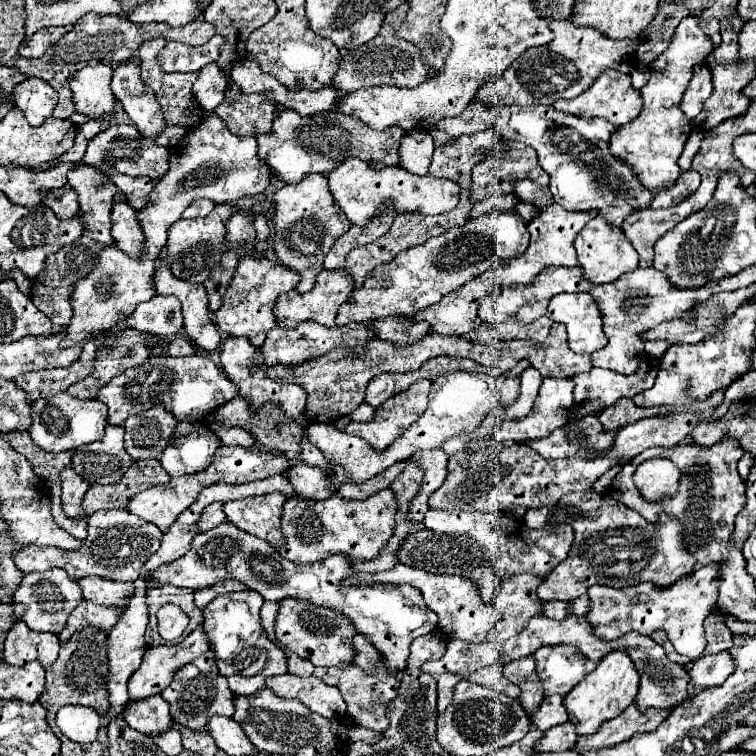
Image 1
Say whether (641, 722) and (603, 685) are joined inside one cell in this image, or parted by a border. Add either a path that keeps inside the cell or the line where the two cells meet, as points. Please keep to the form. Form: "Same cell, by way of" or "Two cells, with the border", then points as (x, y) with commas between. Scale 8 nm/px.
Two cells, with the border (579, 736), (589, 736), (589, 734), (597, 732), (606, 721), (614, 720), (614, 717), (618, 717), (628, 705), (635, 702)

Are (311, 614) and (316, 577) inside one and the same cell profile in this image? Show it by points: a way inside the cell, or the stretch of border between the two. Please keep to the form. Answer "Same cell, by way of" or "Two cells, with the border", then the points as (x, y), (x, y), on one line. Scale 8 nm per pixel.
Two cells, with the border (280, 602), (288, 597), (298, 598), (307, 602), (311, 601), (314, 605), (327, 607), (336, 611), (336, 613), (341, 613), (350, 621)

